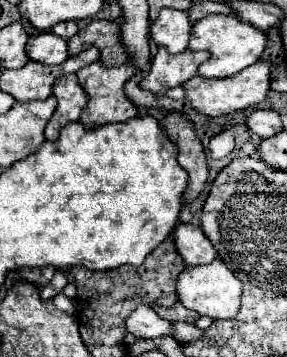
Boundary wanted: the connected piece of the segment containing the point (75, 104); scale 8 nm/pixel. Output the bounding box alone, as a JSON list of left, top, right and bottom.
[46,73,88,141]

